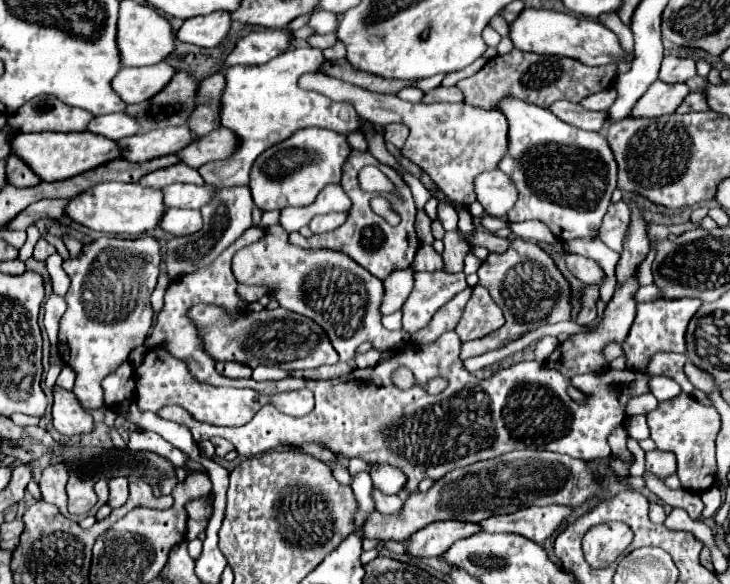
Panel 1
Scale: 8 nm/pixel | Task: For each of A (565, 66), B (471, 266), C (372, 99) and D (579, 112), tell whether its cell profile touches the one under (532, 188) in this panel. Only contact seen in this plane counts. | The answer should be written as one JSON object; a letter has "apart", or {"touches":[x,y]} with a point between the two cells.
{"A":{"touches":[524,101]},"B":"apart","C":{"touches":[508,133]},"D":{"touches":[572,124]}}

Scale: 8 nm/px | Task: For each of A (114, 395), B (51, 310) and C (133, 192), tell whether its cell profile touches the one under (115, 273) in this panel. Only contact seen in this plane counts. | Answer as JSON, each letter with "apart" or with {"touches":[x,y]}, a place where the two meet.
{"A":{"touches":[105,377]},"B":{"touches":[61,319]},"C":{"touches":[124,236]}}

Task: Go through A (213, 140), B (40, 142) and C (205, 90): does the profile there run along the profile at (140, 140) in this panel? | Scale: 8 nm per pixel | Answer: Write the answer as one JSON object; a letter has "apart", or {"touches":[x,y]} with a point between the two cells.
{"A":{"touches":[186,146]},"B":{"touches":[120,149]},"C":{"touches":[192,130]}}

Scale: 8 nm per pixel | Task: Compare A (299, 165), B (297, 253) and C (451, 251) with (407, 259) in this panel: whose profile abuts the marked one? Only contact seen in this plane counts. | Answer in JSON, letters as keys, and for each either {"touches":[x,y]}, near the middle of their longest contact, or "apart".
{"A":{"touches":[343,165]},"B":{"touches":[336,250]},"C":"apart"}

